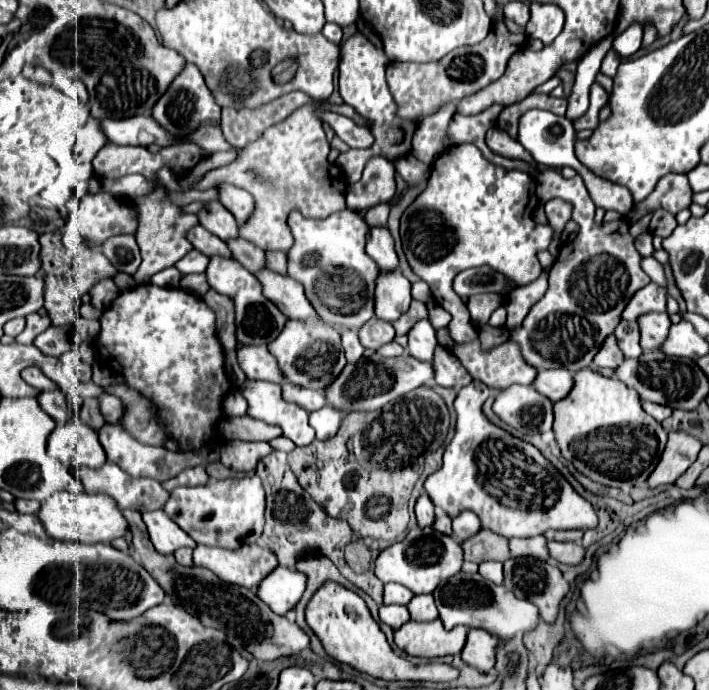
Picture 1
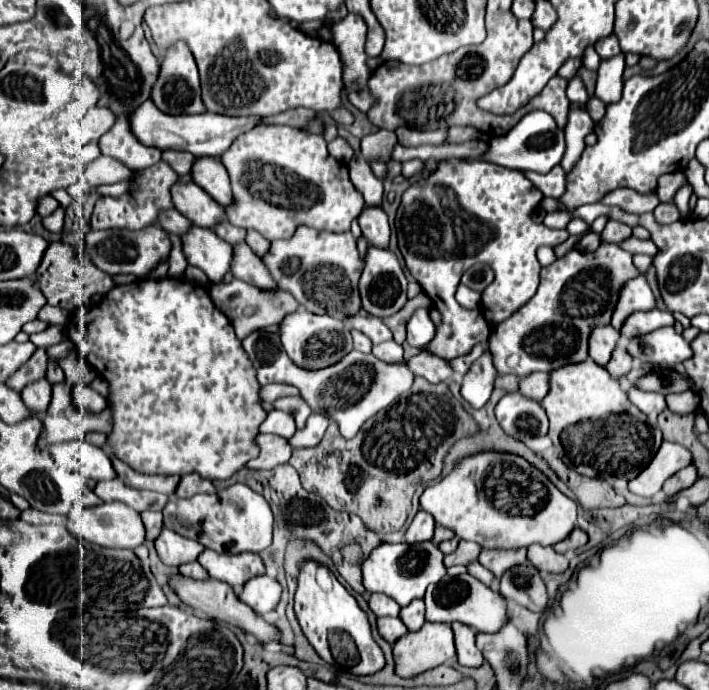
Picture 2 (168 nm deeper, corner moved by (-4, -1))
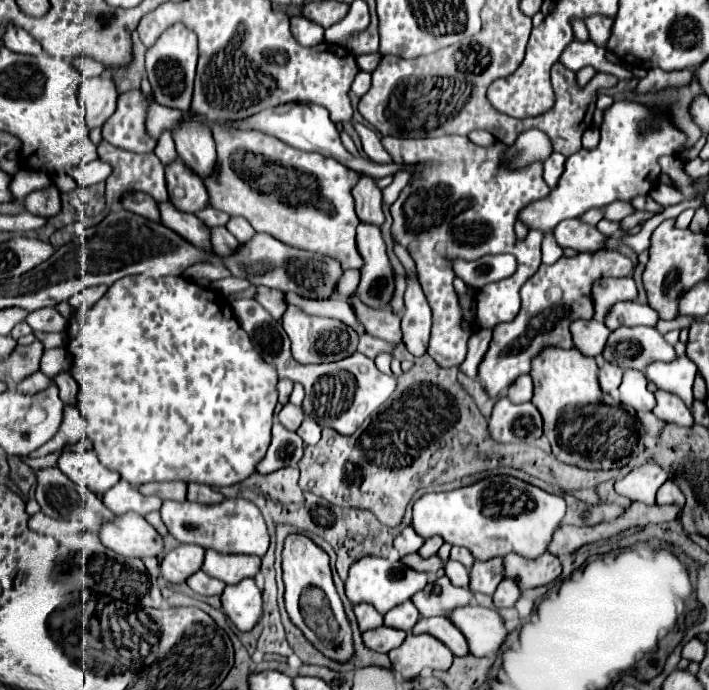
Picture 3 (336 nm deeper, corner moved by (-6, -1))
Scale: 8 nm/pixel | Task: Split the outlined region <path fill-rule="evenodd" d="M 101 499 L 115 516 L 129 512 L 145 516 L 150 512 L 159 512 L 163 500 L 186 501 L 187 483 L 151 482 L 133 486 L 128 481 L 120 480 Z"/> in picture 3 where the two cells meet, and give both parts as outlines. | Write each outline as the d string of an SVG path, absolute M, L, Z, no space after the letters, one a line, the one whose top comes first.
M120 480L117 485L101 496L101 499L115 516L122 516L129 512L140 516L159 512L163 502L160 497L140 493L137 486L130 485L125 480Z
M181 481L174 482L151 482L137 486L140 493L147 496L157 496L162 500L186 501L187 483Z

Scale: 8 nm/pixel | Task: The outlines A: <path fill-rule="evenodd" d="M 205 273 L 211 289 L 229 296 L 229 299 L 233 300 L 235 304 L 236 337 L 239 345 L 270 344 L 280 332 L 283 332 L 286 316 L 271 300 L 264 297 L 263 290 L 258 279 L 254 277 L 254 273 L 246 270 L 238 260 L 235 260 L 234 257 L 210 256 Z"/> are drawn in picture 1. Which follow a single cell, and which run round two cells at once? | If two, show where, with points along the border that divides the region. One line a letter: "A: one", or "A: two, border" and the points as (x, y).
A: one

